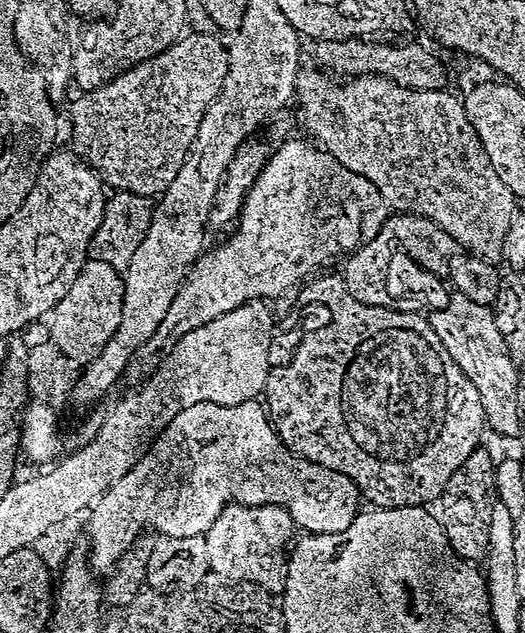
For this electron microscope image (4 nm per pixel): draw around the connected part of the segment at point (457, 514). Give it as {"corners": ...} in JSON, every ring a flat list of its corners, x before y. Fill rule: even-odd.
{"corners":[[479,447,452,473,438,498,438,522,444,529,454,555,458,555,465,562,476,563,483,560,489,547,492,510,497,500,495,464,495,458,492,459,484,447]]}

